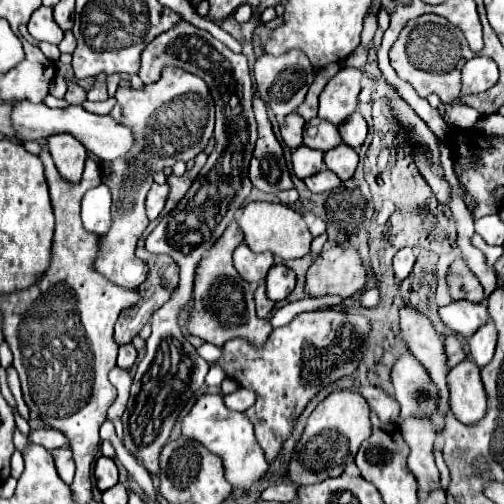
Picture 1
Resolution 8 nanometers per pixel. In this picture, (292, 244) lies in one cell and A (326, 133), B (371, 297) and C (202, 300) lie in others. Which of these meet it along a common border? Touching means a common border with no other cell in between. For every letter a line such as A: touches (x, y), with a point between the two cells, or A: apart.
A: apart
B: apart
C: touches (240, 229)

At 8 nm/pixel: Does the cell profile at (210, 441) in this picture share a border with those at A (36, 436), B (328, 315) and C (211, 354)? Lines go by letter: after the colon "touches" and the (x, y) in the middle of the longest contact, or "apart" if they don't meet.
A: apart
B: touches (256, 438)
C: apart

